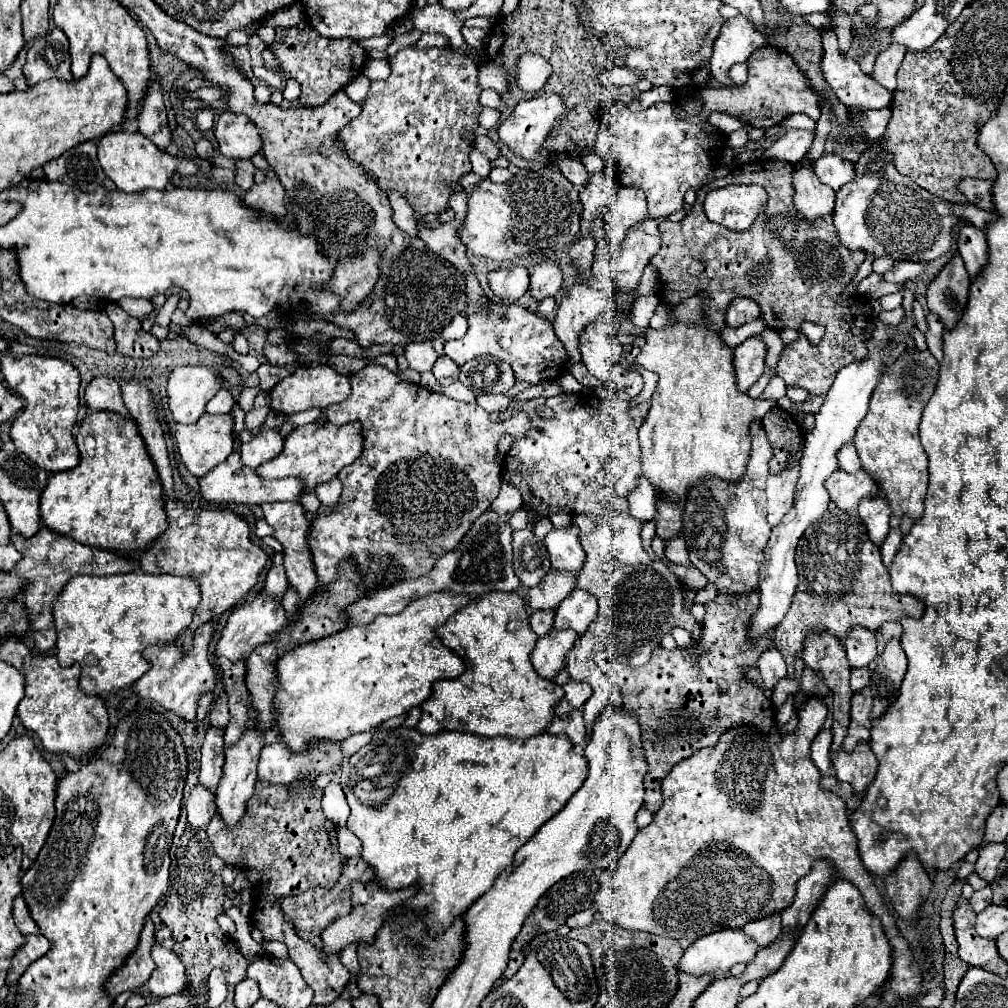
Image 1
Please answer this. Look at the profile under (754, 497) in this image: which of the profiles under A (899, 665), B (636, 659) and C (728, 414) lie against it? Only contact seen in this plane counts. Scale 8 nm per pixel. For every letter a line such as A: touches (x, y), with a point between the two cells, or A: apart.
A: apart
B: touches (738, 595)
C: touches (725, 480)

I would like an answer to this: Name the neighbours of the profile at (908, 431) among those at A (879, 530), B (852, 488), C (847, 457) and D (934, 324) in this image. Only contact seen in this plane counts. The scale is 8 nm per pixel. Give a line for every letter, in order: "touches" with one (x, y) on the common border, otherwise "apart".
A: touches (886, 502)
B: touches (873, 480)
C: touches (857, 455)
D: touches (933, 356)

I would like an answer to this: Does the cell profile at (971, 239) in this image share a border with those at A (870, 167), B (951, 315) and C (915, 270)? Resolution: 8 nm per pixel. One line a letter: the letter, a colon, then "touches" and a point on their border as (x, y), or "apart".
A: touches (974, 225)
B: touches (964, 266)
C: apart

